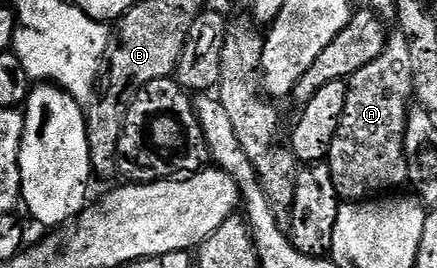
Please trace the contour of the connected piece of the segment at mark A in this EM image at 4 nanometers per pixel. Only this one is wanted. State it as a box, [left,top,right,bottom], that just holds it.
[328,35,414,202]

